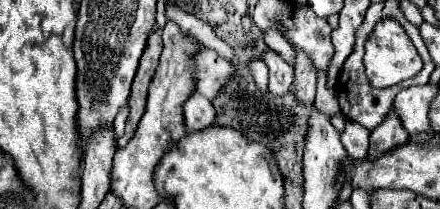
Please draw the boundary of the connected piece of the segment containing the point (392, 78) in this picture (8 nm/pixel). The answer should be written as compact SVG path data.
M384 19L376 25L370 39L366 41L364 65L366 65L366 77L374 87L390 87L390 85L396 85L404 79L414 77L416 73L420 73L422 59L420 59L416 47L412 47L412 41L404 33L404 29L400 25L396 25L396 21Z

